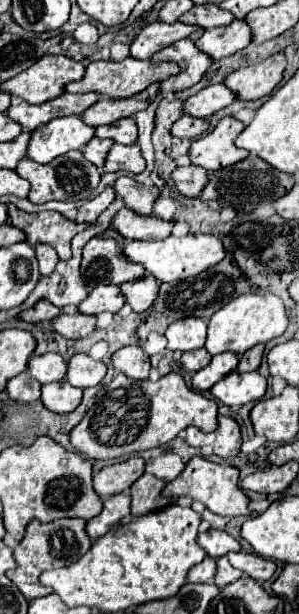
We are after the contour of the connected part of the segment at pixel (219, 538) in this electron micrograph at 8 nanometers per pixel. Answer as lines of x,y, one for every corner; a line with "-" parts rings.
207,530
207,532
199,534
197,542
207,552
207,556
213,556
213,558
221,558
227,552
239,552
241,550
239,542
223,530

